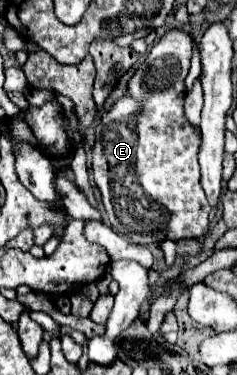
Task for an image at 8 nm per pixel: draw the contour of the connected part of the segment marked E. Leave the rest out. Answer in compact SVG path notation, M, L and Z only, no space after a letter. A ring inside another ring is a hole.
M170 29L152 47L144 63L138 67L136 75L128 83L128 93L114 103L114 107L102 115L96 127L96 145L92 149L92 171L94 181L104 193L104 207L110 225L116 233L122 233L138 245L162 243L164 239L182 241L198 239L208 231L210 205L206 201L204 189L200 185L200 131L194 129L184 119L184 77L190 69L190 59L194 51L194 41L190 33L182 29Z

